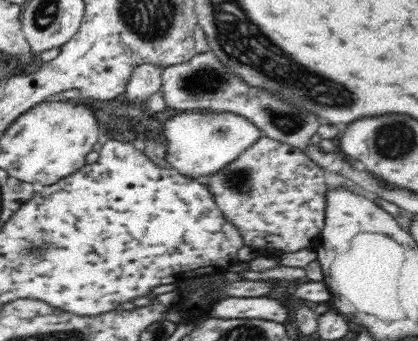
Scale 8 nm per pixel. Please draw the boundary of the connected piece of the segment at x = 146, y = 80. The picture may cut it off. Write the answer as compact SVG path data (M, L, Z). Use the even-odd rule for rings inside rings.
M153 63L135 66L125 90L129 102L131 104L146 102L152 94L155 94L162 86L163 71L161 66Z

